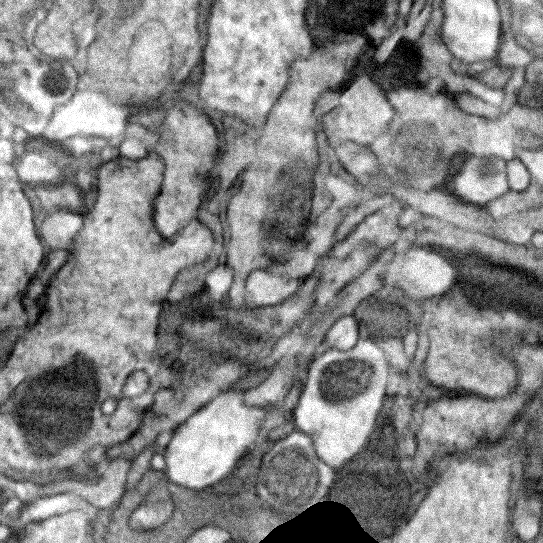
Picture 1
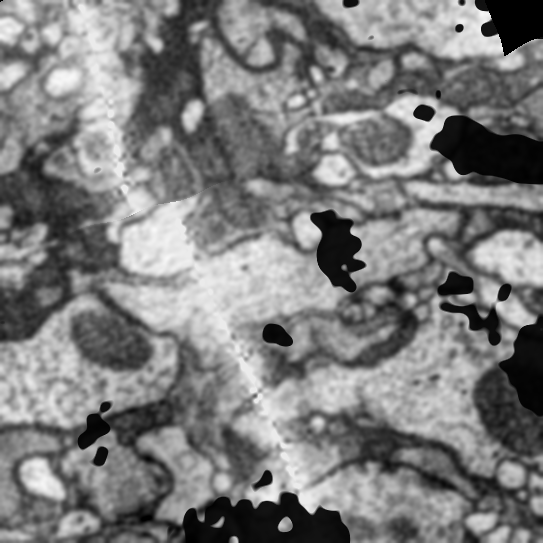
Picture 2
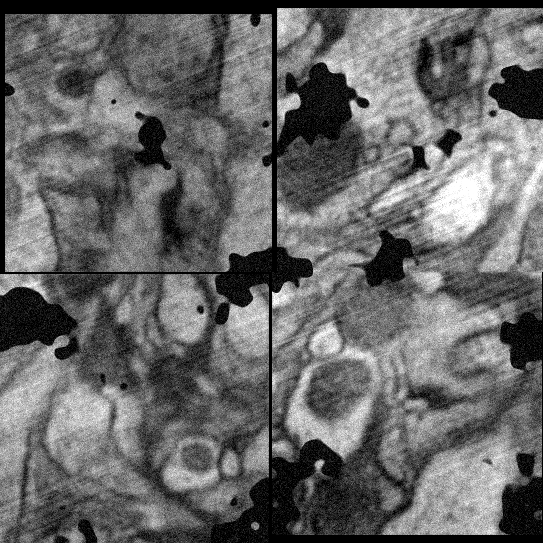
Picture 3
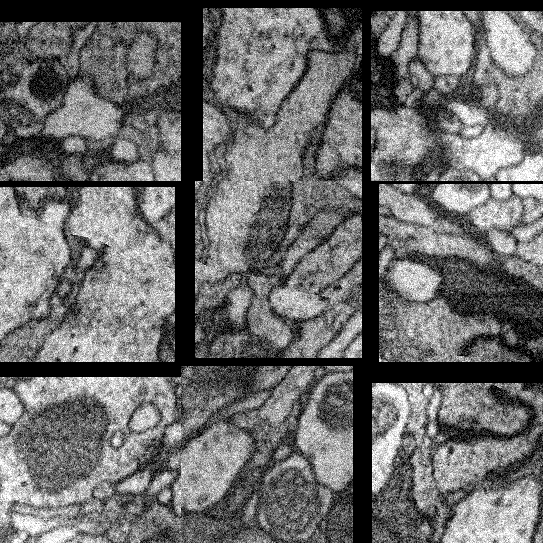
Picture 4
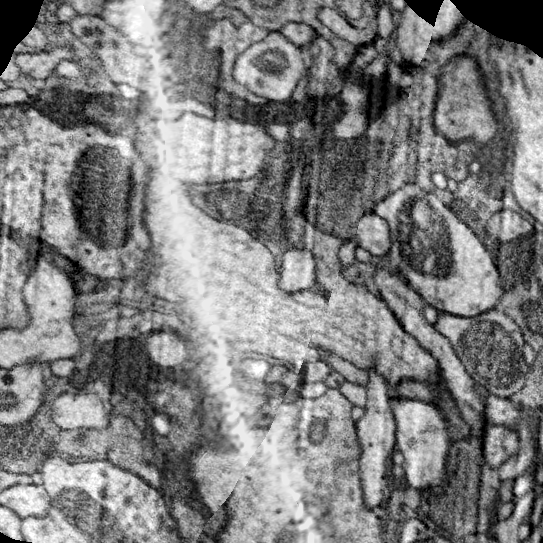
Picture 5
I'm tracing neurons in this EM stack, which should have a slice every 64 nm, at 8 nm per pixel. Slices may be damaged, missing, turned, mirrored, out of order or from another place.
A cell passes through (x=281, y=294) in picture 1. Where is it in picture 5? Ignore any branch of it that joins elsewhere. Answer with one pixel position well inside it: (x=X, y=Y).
(x=297, y=273)

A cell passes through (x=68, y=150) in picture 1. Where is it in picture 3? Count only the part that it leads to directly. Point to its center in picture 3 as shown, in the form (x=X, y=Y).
(x=110, y=138)

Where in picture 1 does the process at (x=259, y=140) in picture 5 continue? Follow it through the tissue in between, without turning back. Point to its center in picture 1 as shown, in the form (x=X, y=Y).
(x=361, y=110)

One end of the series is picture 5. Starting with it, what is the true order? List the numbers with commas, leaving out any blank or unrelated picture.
5, 2, 3, 4, 1

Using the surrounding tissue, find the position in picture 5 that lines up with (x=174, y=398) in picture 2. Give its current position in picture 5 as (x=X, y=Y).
(x=96, y=279)

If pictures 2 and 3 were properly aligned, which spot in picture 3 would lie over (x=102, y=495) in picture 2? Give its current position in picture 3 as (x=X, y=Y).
(x=153, y=21)

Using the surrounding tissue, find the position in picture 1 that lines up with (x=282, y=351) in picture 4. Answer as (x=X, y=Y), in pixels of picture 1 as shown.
(x=260, y=336)

